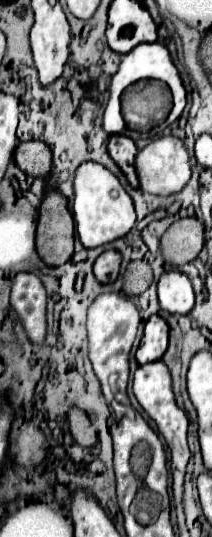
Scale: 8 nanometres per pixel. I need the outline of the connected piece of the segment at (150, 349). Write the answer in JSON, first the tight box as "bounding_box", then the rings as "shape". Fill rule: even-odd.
{"bounding_box":[137,314,169,364],"shape":[[[155,314],[145,324],[145,334],[141,340],[141,346],[137,350],[137,362],[149,364],[155,360],[161,360],[167,350],[167,338],[169,338],[169,326],[167,322]]]}

